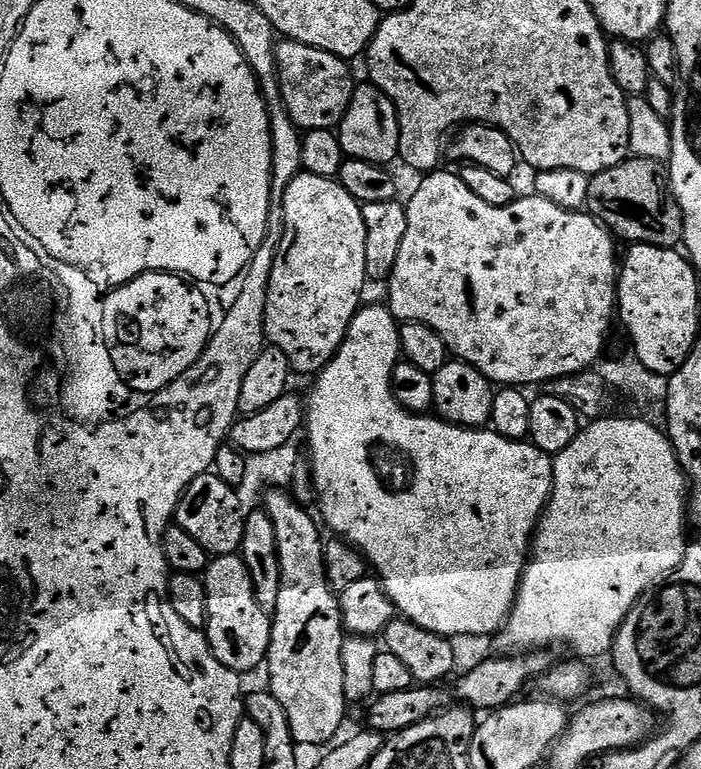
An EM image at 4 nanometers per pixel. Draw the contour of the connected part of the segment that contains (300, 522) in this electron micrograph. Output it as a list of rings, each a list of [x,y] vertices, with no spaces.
[[[270,487],[263,495],[262,510],[270,522],[274,522],[282,574],[278,606],[271,613],[267,687],[274,698],[282,702],[282,710],[286,710],[286,718],[290,718],[290,730],[297,745],[327,745],[341,735],[344,711],[350,708],[342,686],[342,646],[346,633],[337,593],[332,591],[324,573],[326,540],[320,537],[321,525],[317,517],[313,513],[312,517],[304,508],[307,507],[287,487]]]

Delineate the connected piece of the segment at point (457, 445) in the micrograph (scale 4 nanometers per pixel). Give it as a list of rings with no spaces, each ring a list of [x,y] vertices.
[[[380,304],[374,305],[373,308],[361,307],[356,313],[342,346],[336,351],[336,357],[318,373],[314,380],[316,385],[313,386],[308,400],[306,396],[306,456],[307,459],[308,456],[312,459],[310,475],[315,503],[320,503],[319,519],[326,528],[328,523],[332,534],[345,544],[352,545],[364,557],[371,571],[383,582],[386,594],[392,599],[392,605],[403,619],[414,622],[422,630],[430,630],[434,634],[449,638],[499,633],[512,612],[516,592],[520,589],[520,579],[524,577],[524,566],[530,555],[532,537],[536,535],[536,526],[540,523],[544,508],[552,496],[553,457],[531,442],[507,440],[487,427],[464,428],[460,424],[450,424],[435,414],[409,412],[399,404],[392,386],[392,372],[402,360],[400,324],[392,315],[391,308]]]

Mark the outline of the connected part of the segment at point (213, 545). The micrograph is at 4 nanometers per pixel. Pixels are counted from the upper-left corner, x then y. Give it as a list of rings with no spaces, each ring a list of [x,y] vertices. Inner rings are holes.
[[[205,474],[190,482],[178,502],[174,520],[179,528],[190,534],[190,538],[195,538],[209,554],[217,557],[239,553],[244,537],[244,517],[245,514],[239,509],[235,487],[222,482],[218,475]]]

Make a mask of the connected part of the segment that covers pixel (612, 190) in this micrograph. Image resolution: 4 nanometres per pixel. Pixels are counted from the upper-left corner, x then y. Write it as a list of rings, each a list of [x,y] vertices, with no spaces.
[[[629,158],[591,177],[586,208],[613,237],[628,240],[629,245],[649,244],[675,249],[684,239],[682,210],[658,160]]]

